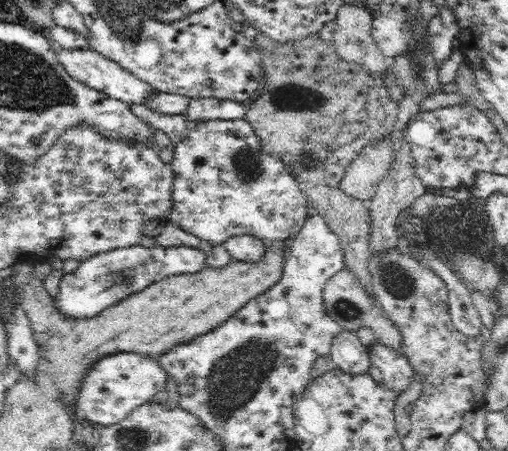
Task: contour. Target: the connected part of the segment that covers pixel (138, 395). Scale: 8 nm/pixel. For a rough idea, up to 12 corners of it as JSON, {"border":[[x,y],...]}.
{"border":[[149,355],[99,358],[76,406],[97,427],[116,424],[165,389]]}

